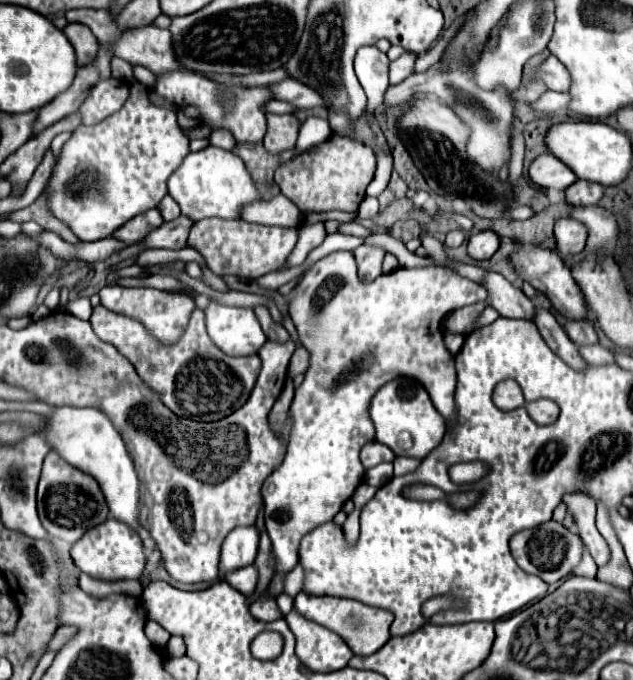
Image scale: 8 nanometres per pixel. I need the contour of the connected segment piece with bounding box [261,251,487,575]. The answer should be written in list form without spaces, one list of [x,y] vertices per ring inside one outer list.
[[[337,251],[337,253],[331,253],[327,255],[325,259],[313,263],[313,267],[309,267],[305,271],[305,275],[301,277],[297,289],[295,289],[297,297],[293,297],[293,301],[289,303],[289,313],[291,313],[291,319],[297,327],[297,333],[299,333],[299,341],[305,349],[309,349],[309,369],[305,373],[305,381],[301,383],[299,389],[295,389],[295,399],[291,403],[291,415],[293,415],[293,429],[291,429],[291,437],[289,437],[289,447],[287,447],[287,455],[281,463],[281,467],[277,467],[269,477],[267,481],[263,483],[263,501],[265,501],[265,529],[267,529],[267,535],[271,539],[271,555],[273,555],[273,565],[275,565],[275,575],[277,573],[287,573],[291,571],[295,565],[297,565],[297,547],[299,547],[299,541],[305,533],[309,533],[313,527],[325,523],[325,521],[331,521],[343,507],[345,501],[351,499],[353,491],[359,487],[359,483],[363,481],[363,465],[361,465],[361,459],[359,459],[359,453],[363,449],[363,445],[371,443],[375,439],[375,429],[373,429],[373,421],[369,417],[369,403],[371,403],[371,397],[375,395],[375,391],[391,381],[393,377],[397,375],[407,375],[407,377],[415,377],[417,381],[421,381],[425,385],[425,389],[429,391],[431,399],[433,399],[433,405],[435,409],[443,415],[447,427],[453,425],[453,421],[457,423],[457,405],[455,405],[455,385],[457,385],[457,371],[455,371],[455,357],[449,353],[449,349],[445,347],[445,339],[443,339],[443,319],[447,317],[447,313],[459,309],[459,307],[465,307],[465,305],[475,305],[479,301],[485,301],[487,299],[487,291],[475,283],[475,281],[469,281],[457,273],[453,273],[451,269],[445,269],[445,267],[423,267],[423,269],[407,269],[407,267],[401,267],[401,269],[395,269],[393,273],[387,273],[387,275],[379,275],[375,281],[371,283],[363,283],[357,275],[357,263],[355,263],[355,257],[351,251]]]

